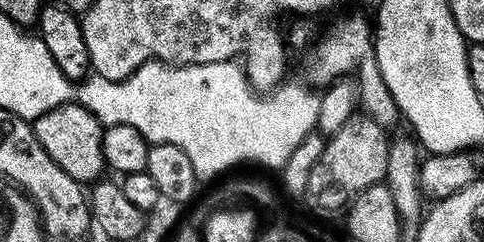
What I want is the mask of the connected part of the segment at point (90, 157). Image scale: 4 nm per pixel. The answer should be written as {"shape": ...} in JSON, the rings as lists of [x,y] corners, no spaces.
{"shape":[[[77,100],[64,102],[33,119],[32,125],[36,140],[40,140],[44,152],[48,152],[48,156],[52,156],[52,160],[56,160],[56,164],[72,176],[72,180],[93,184],[103,177],[102,170],[107,169],[102,142],[104,127],[86,106],[81,106]]]}

